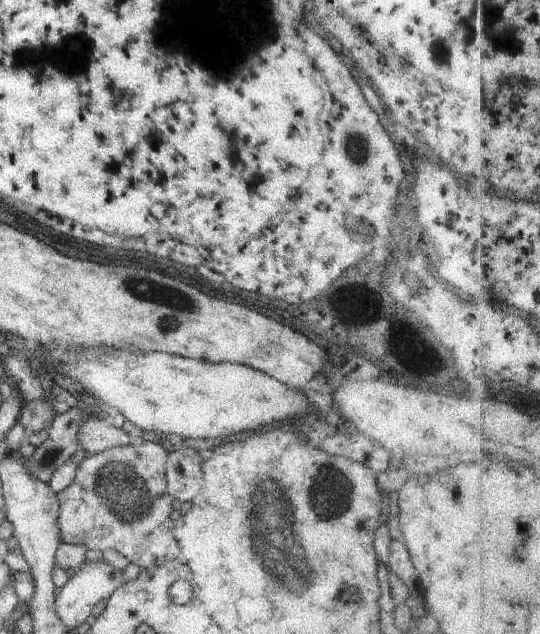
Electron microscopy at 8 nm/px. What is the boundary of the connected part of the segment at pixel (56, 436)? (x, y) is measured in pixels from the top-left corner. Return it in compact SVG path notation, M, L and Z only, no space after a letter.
M69 408L64 414L53 418L49 438L35 448L32 457L22 460L33 478L49 485L53 472L71 460L80 447L77 428L85 420L85 414L79 408Z

